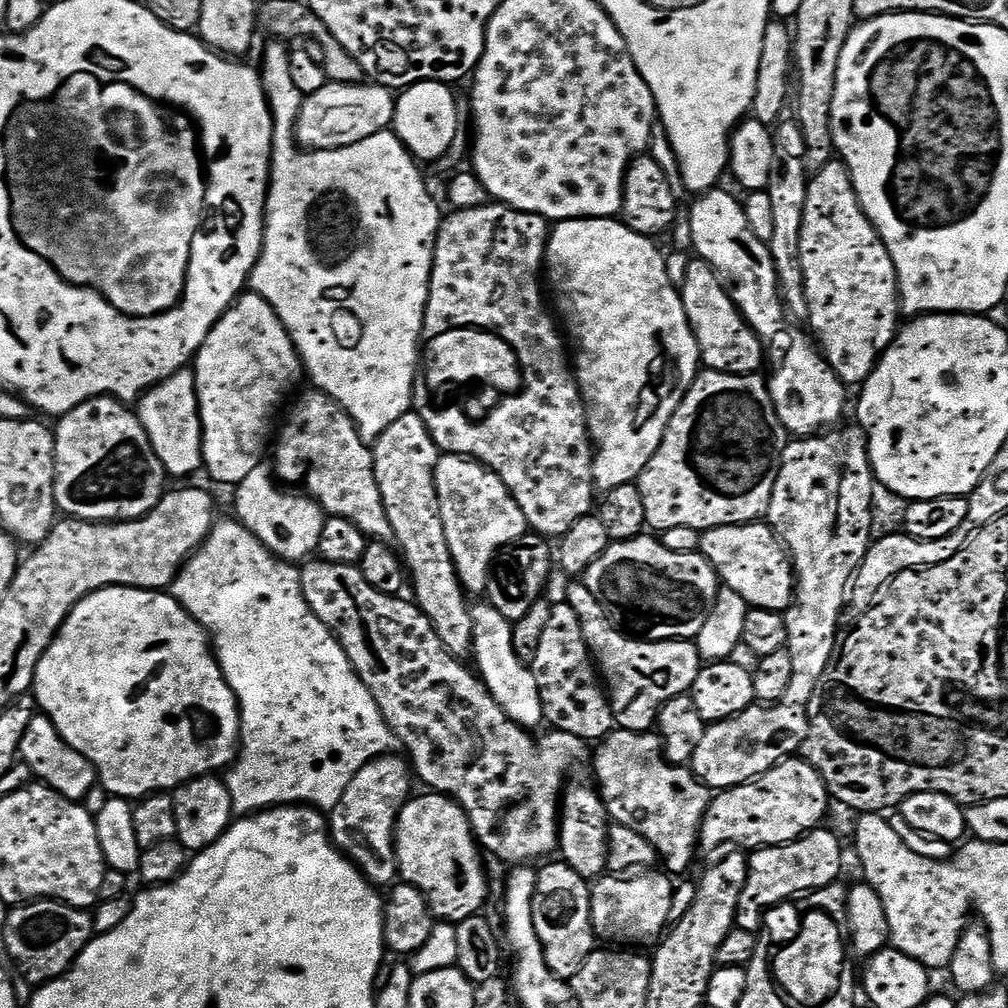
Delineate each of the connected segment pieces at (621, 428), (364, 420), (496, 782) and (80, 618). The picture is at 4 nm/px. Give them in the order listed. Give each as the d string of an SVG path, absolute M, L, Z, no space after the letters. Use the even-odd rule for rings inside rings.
M598 218L597 220L562 220L559 221L551 229L549 238L548 238L548 254L546 257L546 280L553 284L556 287L556 304L560 307L560 316L559 319L562 321L564 319L563 327L566 329L568 327L568 332L572 335L572 340L576 343L576 348L580 353L577 356L574 356L574 371L576 373L576 382L580 385L580 394L584 397L584 407L586 409L586 415L588 417L588 434L592 441L592 447L595 449L594 455L592 457L592 473L594 474L594 478L596 479L596 487L599 489L601 493L609 492L610 490L614 490L614 486L626 486L627 484L631 484L633 482L639 481L640 475L642 474L642 470L647 466L650 462L650 458L654 458L654 454L658 450L658 446L662 442L662 438L666 434L666 426L670 422L670 418L674 414L674 410L678 410L678 406L682 402L682 398L687 394L689 386L693 382L696 381L698 375L698 369L701 367L702 361L700 358L700 347L698 346L698 342L696 341L696 336L692 332L692 327L690 326L690 322L688 321L688 315L686 314L686 310L684 309L684 298L679 287L676 288L672 285L672 276L668 273L668 264L664 261L664 256L662 253L656 249L657 241L655 239L643 236L642 234L638 234L634 230L630 230L625 226L623 219L620 218Z
M275 42L264 52L264 68L259 69L264 83L264 92L268 96L268 105L272 108L272 175L268 182L268 197L264 207L264 245L260 251L258 262L252 271L250 288L255 295L262 297L278 314L282 326L290 334L296 352L300 356L303 371L313 380L315 387L325 392L331 400L335 400L344 413L356 424L361 438L366 442L375 442L402 414L413 411L414 389L418 384L418 361L421 359L422 337L424 334L424 311L428 305L428 283L432 273L432 259L436 235L440 229L442 211L436 205L424 176L420 173L421 165L417 163L411 152L395 131L385 130L370 138L362 138L362 142L354 142L354 146L346 146L338 150L322 150L313 152L305 150L296 142L296 119L304 105L303 94L294 86L290 78L290 52L283 43Z
M312 558L300 568L300 581L302 594L310 610L336 635L358 678L362 678L374 702L378 702L378 710L382 710L397 741L408 747L406 756L415 779L419 783L421 780L425 789L441 792L443 796L457 800L470 818L472 831L476 833L483 851L493 852L498 859L505 860L508 866L536 862L532 860L543 861L548 858L543 856L555 853L560 842L560 805L566 788L564 775L587 756L589 759L589 745L574 734L555 730L549 731L549 736L539 744L529 729L515 724L506 710L494 702L479 675L469 665L468 669L463 659L446 651L442 646L442 638L438 638L438 634L434 634L434 626L430 626L430 618L422 614L416 603L411 599L404 600L400 596L374 590L374 586L362 578L357 565L331 564ZM523 800L532 803L532 844L524 844L528 840L524 832L516 836L520 844L504 844L512 828L512 815Z
M103 588L78 602L64 619L64 624L57 630L50 646L42 654L36 667L34 685L36 707L43 715L54 722L54 726L96 768L99 787L108 791L109 797L120 797L129 802L139 801L153 792L171 793L180 785L195 776L207 776L227 769L236 758L240 742L240 707L234 690L226 682L212 651L207 632L194 617L182 607L167 591L151 588Z

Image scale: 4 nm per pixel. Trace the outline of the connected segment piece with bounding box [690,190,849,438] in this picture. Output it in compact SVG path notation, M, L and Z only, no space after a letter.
M713 190L697 195L693 199L696 201L690 204L692 213L690 226L694 230L692 248L699 259L706 261L717 276L731 285L731 298L736 303L736 309L743 316L744 321L756 331L756 335L761 340L770 342L772 376L767 377L768 389L784 429L796 438L807 438L823 433L843 421L840 419L843 418L844 407L848 404L849 389L840 381L838 374L834 374L834 370L825 362L819 347L807 335L804 337L800 332L780 332L784 328L786 309L780 298L778 274L774 270L774 258L770 254L767 243L758 239L754 230L750 230L750 226L746 222L743 203L739 199L735 200L730 193L720 191Z

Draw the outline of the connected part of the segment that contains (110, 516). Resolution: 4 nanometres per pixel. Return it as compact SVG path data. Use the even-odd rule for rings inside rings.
M95 396L59 417L54 424L54 498L65 517L77 520L111 522L137 520L158 506L166 491L166 473L139 415L127 403L113 396Z

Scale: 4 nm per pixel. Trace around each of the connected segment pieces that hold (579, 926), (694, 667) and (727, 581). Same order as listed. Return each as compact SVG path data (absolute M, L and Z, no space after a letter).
M547 864L536 873L534 930L538 930L538 942L542 942L546 966L559 980L570 982L598 944L592 928L592 890L589 881L582 879L569 864Z
M572 582L568 588L566 602L578 614L578 622L582 622L582 634L586 638L586 646L592 652L593 661L606 685L608 699L612 701L612 713L616 719L616 728L625 732L647 732L657 723L660 710L666 702L676 696L685 695L698 678L702 667L702 657L695 643L691 640L646 640L633 638L620 631L604 612L600 600L590 594L583 582Z
M767 523L735 524L709 528L700 538L698 551L707 558L720 577L723 587L742 594L753 608L765 608L781 614L792 607L794 599L794 569L779 536Z

